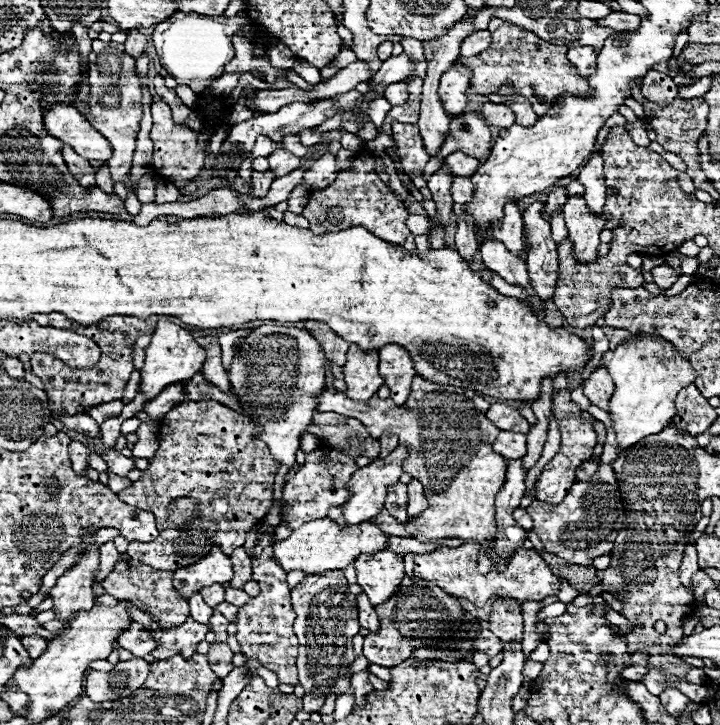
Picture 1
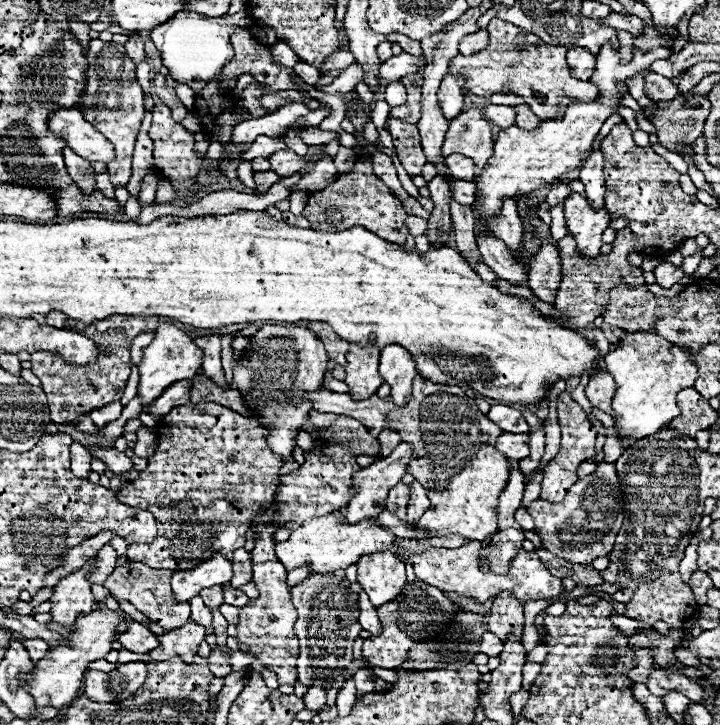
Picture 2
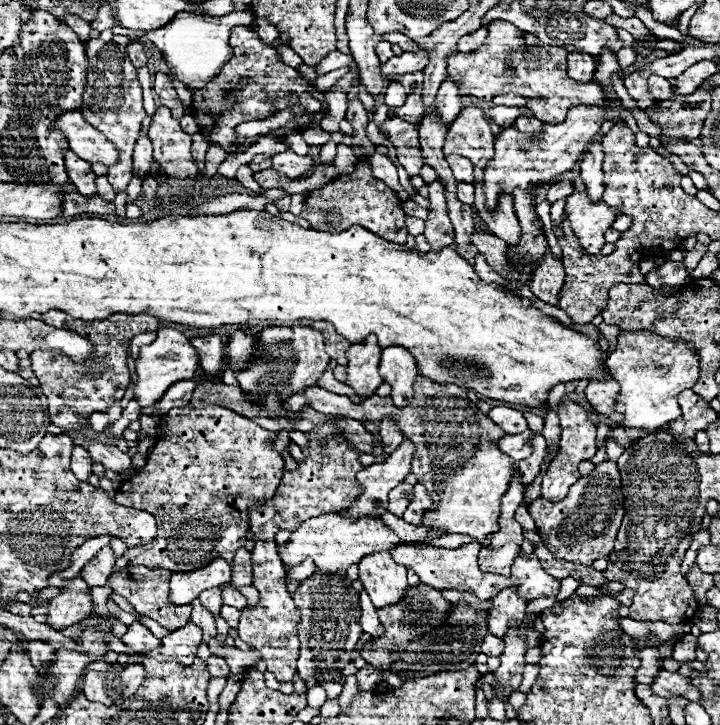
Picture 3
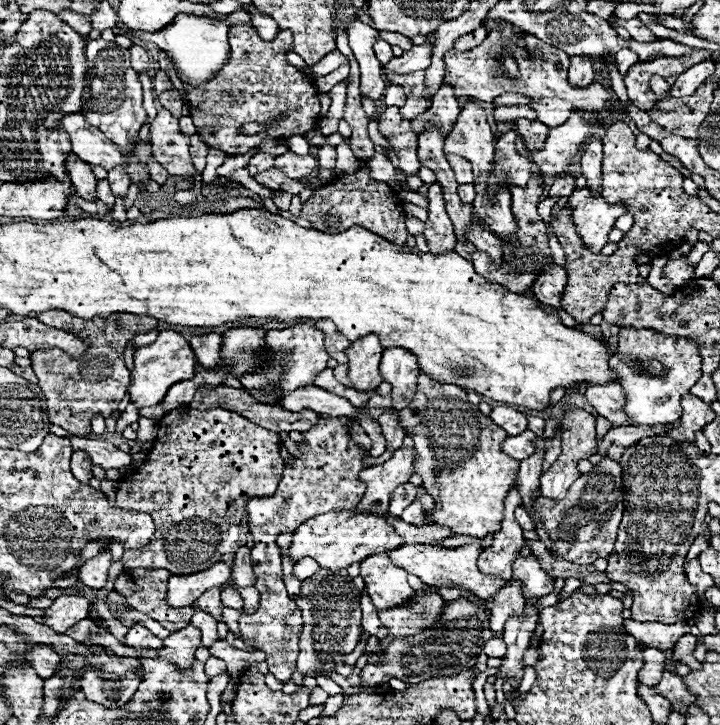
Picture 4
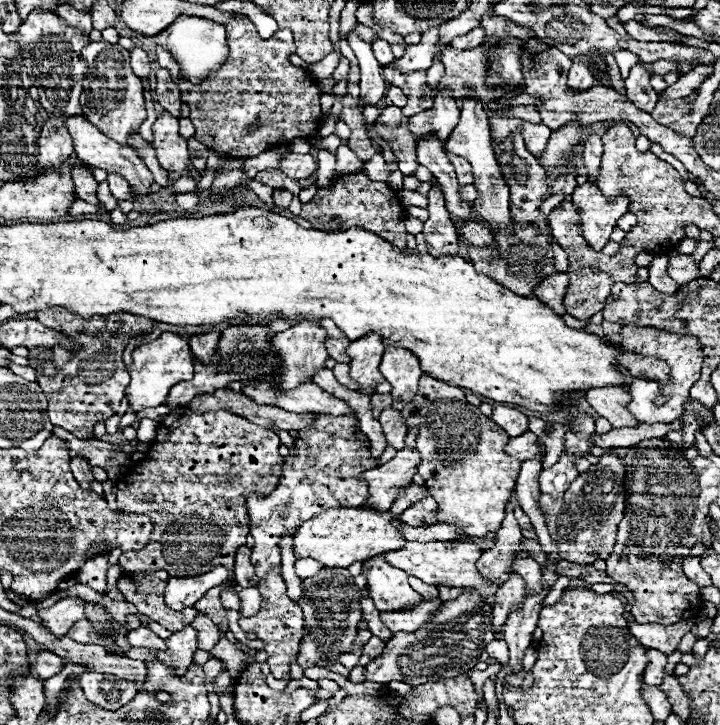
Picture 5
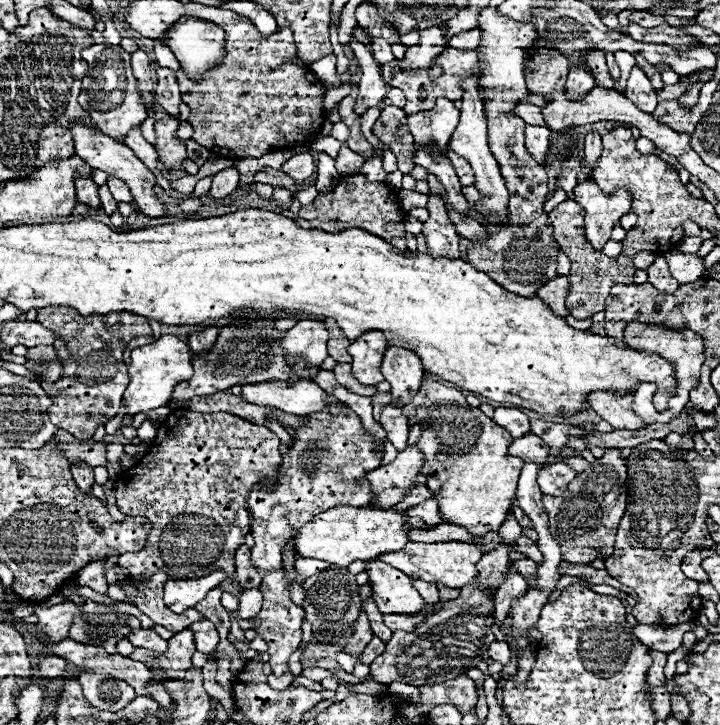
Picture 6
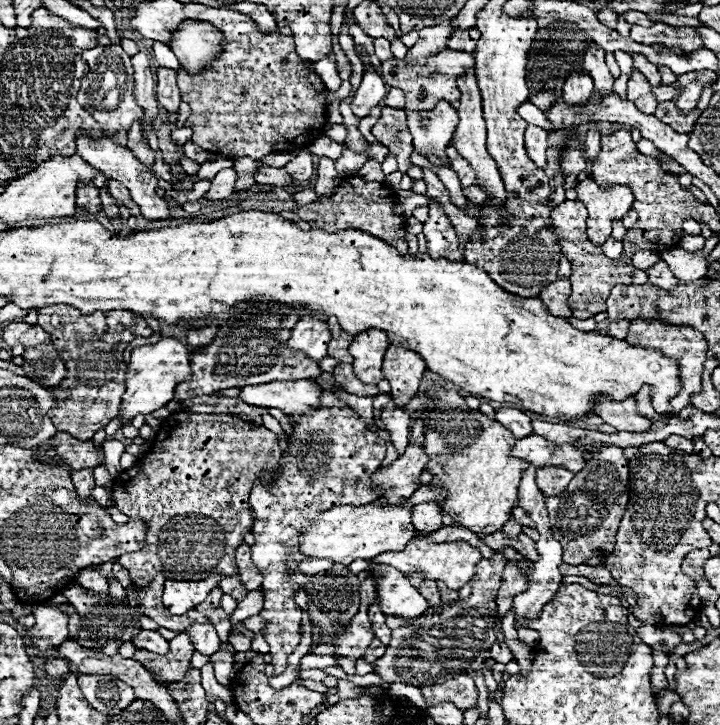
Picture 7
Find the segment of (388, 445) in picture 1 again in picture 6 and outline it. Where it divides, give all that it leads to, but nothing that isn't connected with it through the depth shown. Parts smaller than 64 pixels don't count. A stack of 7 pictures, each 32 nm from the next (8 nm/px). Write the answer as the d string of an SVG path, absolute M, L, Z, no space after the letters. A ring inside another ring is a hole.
M386 406L382 410L382 416L380 416L380 424L382 428L386 430L386 438L396 446L396 450L400 452L402 448L406 448L406 438L408 438L408 420L406 416L402 414L400 408L396 406Z

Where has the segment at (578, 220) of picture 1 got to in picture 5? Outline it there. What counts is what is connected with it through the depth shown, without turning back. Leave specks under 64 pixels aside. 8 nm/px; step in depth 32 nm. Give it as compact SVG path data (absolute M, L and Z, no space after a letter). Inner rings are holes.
M592 184L576 186L570 202L578 206L582 236L594 252L600 252L606 246L616 220L628 212L628 198L620 196L610 202Z

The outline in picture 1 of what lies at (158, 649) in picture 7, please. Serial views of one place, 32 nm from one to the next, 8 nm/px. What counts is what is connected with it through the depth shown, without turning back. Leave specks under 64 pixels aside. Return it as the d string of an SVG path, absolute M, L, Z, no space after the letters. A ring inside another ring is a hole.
M132 622L128 632L122 632L118 636L118 646L132 652L134 656L146 656L156 648L156 642L146 628L142 628L138 622Z

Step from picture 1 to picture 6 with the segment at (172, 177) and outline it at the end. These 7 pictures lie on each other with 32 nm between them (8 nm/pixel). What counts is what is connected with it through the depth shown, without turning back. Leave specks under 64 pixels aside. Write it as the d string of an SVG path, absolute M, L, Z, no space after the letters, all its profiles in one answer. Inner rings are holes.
M164 114L164 118L160 118L154 124L158 160L168 170L184 170L184 160L188 160L186 144L176 136L176 130L178 130L178 120L168 114Z

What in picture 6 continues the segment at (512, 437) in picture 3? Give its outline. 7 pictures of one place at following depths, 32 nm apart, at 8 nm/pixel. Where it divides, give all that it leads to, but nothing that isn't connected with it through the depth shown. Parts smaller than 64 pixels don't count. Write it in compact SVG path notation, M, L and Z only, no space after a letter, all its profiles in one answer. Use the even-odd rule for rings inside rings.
M528 432L528 436L512 440L512 444L508 446L508 454L520 460L536 460L538 464L544 464L548 458L548 446L542 442L540 436Z

